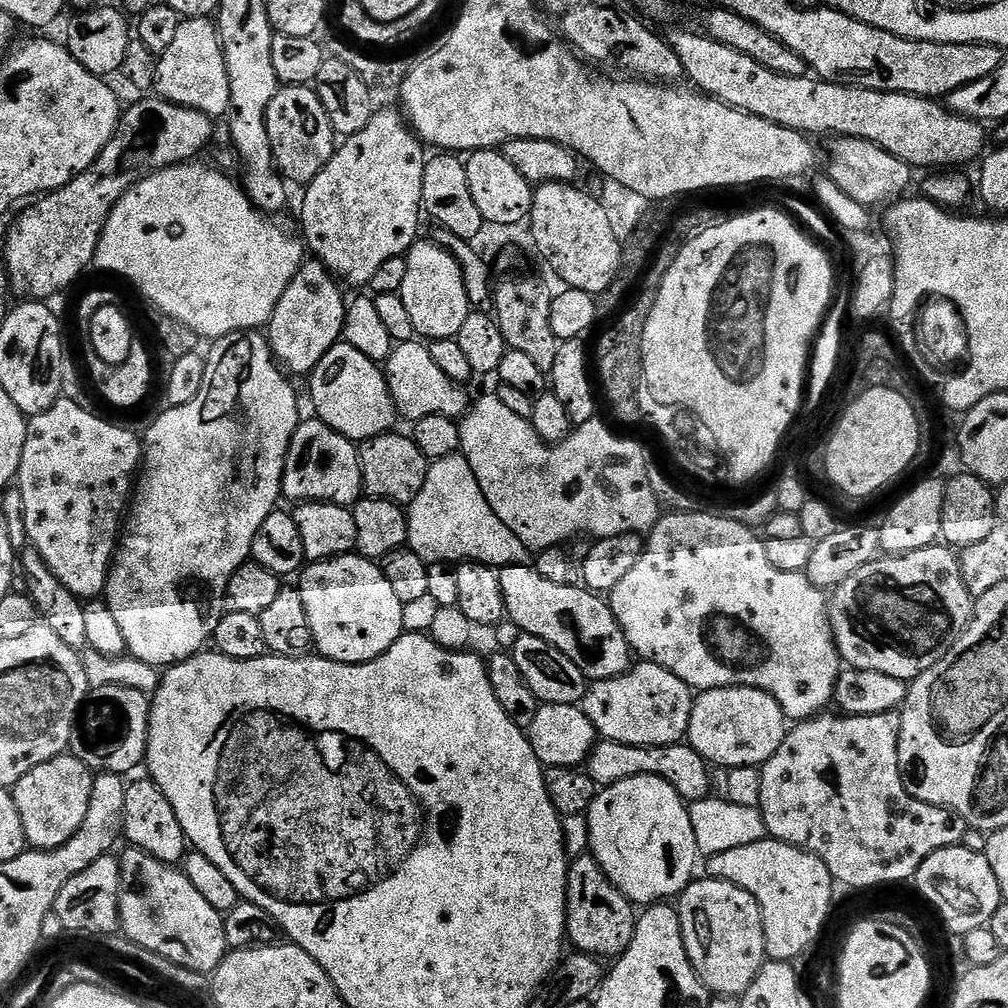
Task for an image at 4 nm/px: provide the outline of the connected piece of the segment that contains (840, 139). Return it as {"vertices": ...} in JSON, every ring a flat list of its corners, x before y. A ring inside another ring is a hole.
{"vertices":[[838,136,829,139,827,143,828,156,832,159,827,171,834,177,839,189,856,203,867,206,884,203,887,205,903,197,907,193,904,191,912,184,914,169,906,162,902,162,902,158,894,158,894,154,882,150,874,142,866,142,853,136]]}

